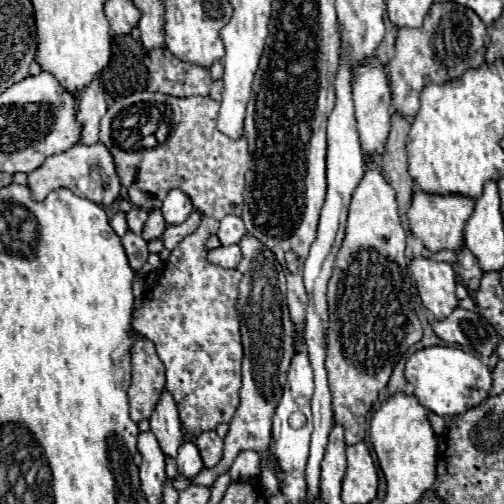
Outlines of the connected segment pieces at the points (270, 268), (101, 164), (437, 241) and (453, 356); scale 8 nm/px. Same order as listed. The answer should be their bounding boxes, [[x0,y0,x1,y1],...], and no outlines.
[[190,235,294,487],[28,143,120,205],[408,193,474,253],[404,345,492,417]]

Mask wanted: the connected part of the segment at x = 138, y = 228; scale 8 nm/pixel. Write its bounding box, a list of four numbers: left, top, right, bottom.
[126,207,148,235]

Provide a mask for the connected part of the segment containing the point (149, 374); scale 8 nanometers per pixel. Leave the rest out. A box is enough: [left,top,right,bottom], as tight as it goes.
[128,329,164,423]

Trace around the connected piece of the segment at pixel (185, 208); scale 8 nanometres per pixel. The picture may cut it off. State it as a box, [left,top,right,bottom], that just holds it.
[162,189,194,225]

